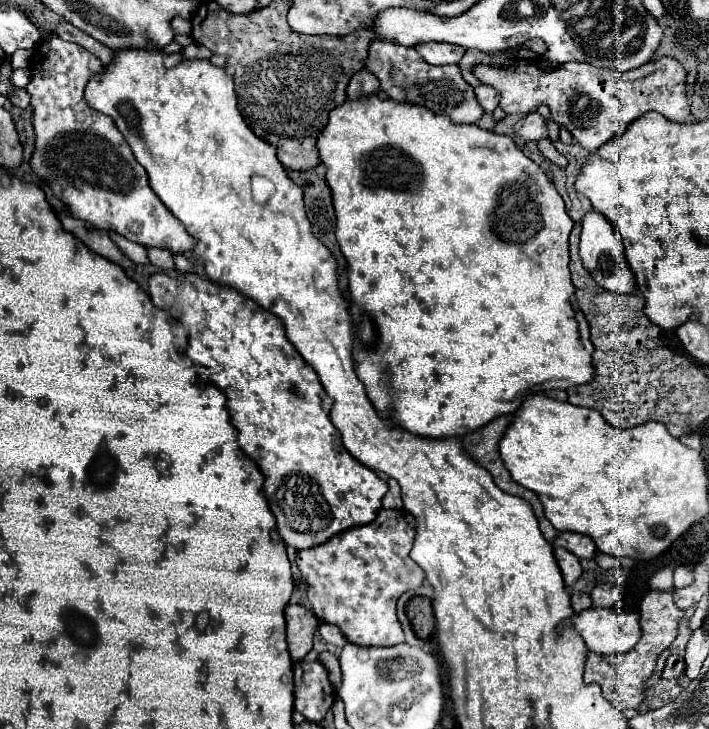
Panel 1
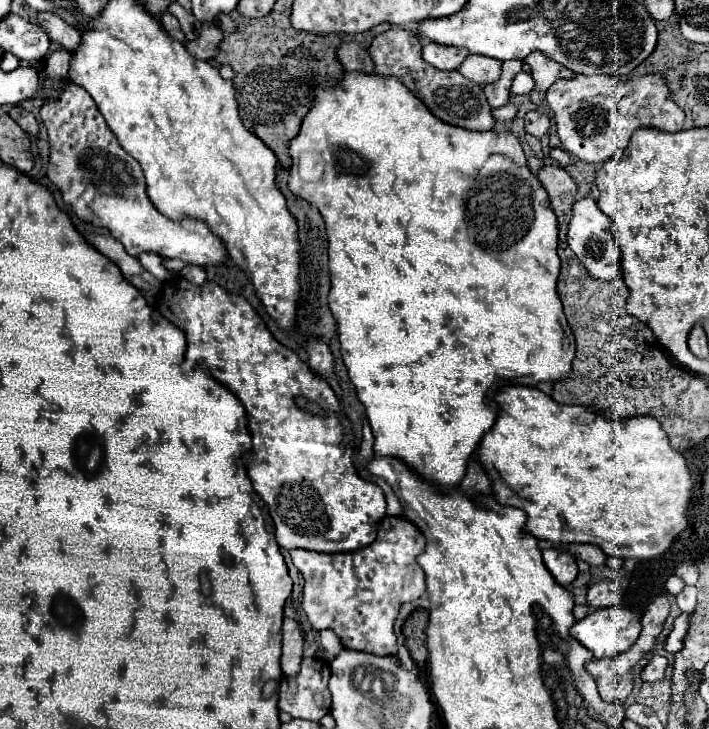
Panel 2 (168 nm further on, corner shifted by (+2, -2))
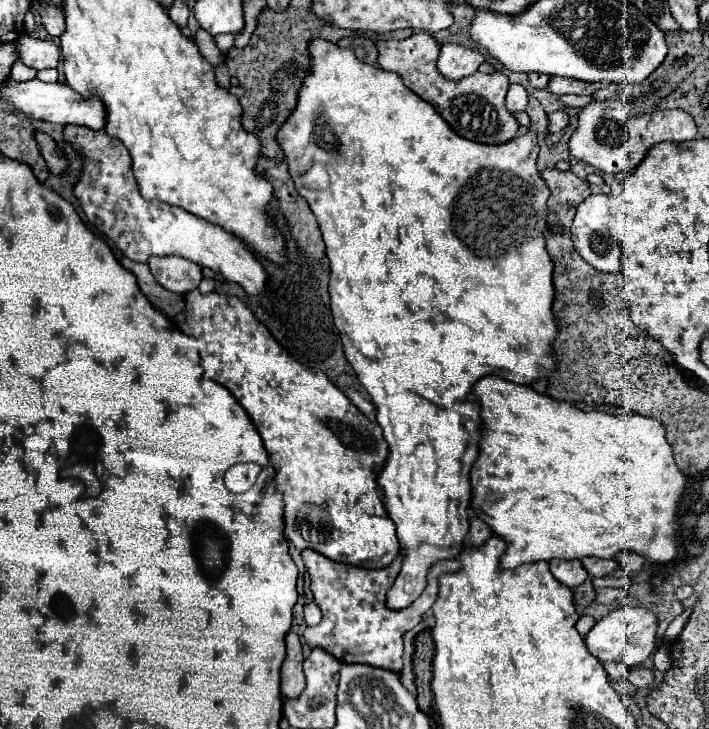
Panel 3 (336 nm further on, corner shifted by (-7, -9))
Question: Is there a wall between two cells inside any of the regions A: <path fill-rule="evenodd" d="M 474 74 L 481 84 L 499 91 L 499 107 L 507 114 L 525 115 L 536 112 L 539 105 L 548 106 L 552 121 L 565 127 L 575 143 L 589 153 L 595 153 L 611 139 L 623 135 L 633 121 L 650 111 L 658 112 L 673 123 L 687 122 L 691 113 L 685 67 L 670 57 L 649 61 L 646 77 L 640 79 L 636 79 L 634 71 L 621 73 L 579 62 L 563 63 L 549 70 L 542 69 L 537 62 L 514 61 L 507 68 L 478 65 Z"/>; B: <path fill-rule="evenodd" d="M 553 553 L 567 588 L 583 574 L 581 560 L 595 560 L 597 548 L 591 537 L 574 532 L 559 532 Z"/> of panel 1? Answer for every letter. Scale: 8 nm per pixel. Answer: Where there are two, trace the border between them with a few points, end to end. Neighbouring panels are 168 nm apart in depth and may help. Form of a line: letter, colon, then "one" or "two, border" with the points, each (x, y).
A: one
B: two, border (553, 546), (561, 546), (569, 550), (580, 560)

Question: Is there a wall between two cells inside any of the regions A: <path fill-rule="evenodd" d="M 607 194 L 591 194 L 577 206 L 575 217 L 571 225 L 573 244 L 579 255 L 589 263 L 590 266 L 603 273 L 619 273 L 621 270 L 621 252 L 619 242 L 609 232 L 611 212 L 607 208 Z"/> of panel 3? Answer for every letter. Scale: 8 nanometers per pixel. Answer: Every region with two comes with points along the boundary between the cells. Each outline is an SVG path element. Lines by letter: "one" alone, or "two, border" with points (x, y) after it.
A: one

